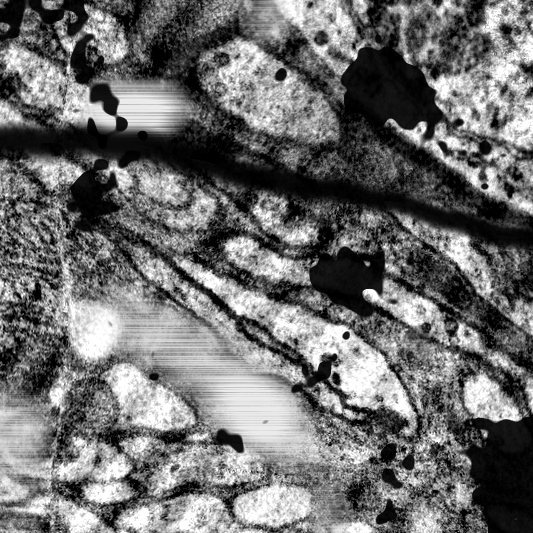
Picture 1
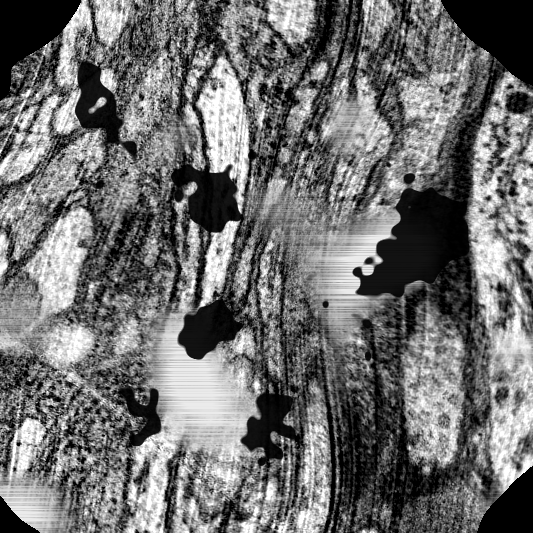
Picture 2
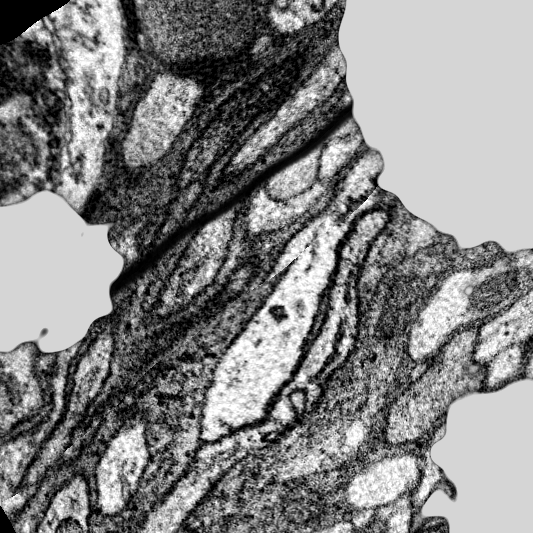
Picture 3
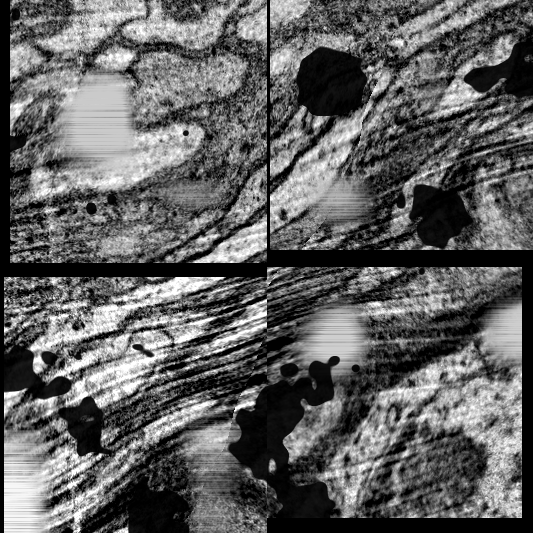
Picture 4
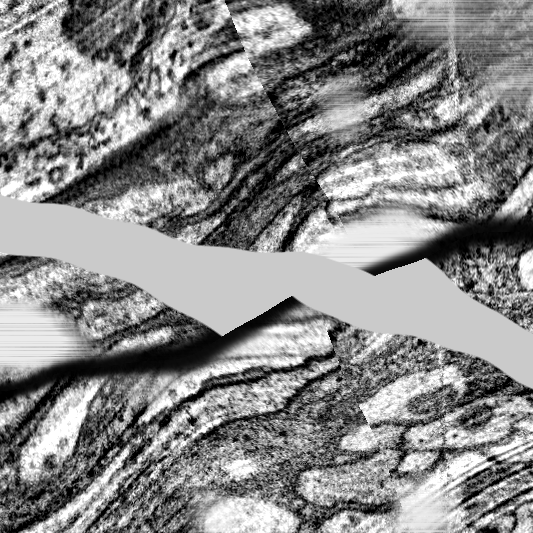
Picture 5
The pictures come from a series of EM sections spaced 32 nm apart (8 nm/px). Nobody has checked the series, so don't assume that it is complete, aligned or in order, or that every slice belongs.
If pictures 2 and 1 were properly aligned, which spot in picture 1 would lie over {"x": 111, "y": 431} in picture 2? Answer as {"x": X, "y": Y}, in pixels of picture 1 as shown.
{"x": 34, "y": 214}

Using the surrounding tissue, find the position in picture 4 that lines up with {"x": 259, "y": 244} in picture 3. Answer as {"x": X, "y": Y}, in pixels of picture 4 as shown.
{"x": 204, "y": 307}

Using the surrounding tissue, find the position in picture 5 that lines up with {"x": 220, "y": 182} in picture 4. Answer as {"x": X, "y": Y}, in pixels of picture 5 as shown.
{"x": 316, "y": 413}

